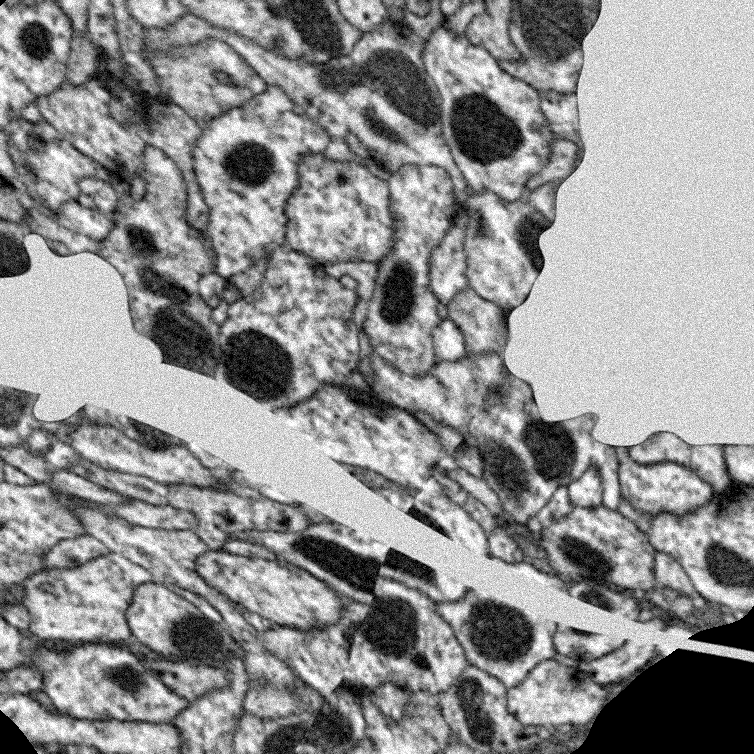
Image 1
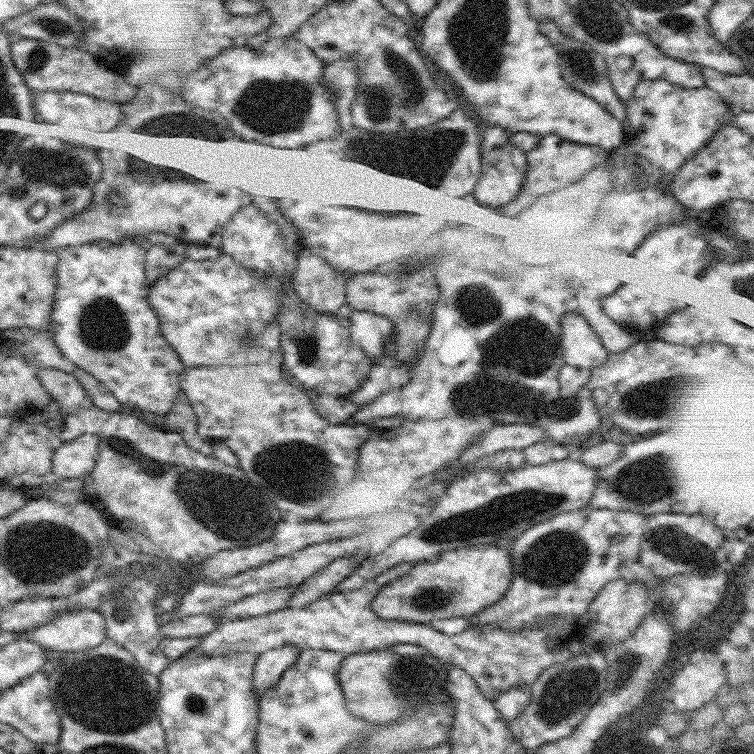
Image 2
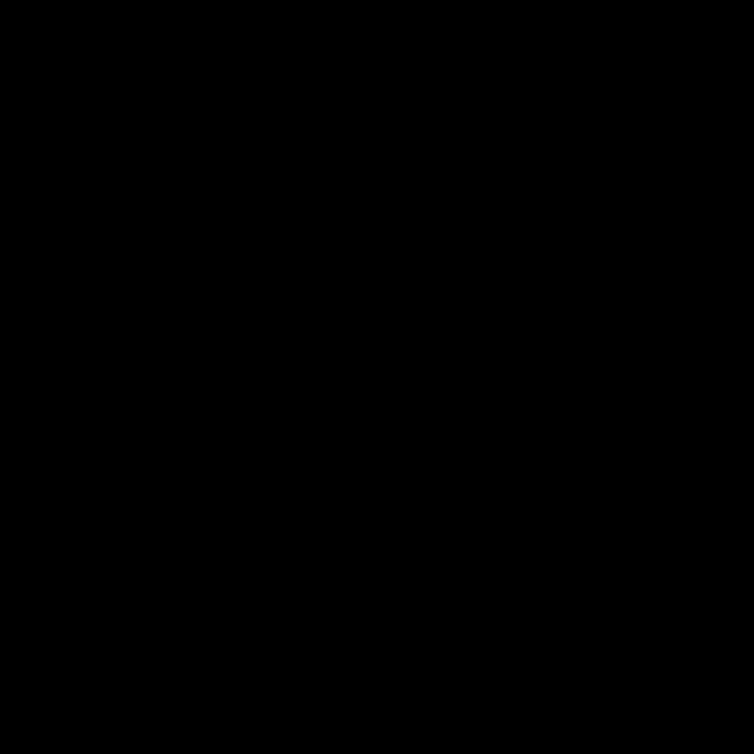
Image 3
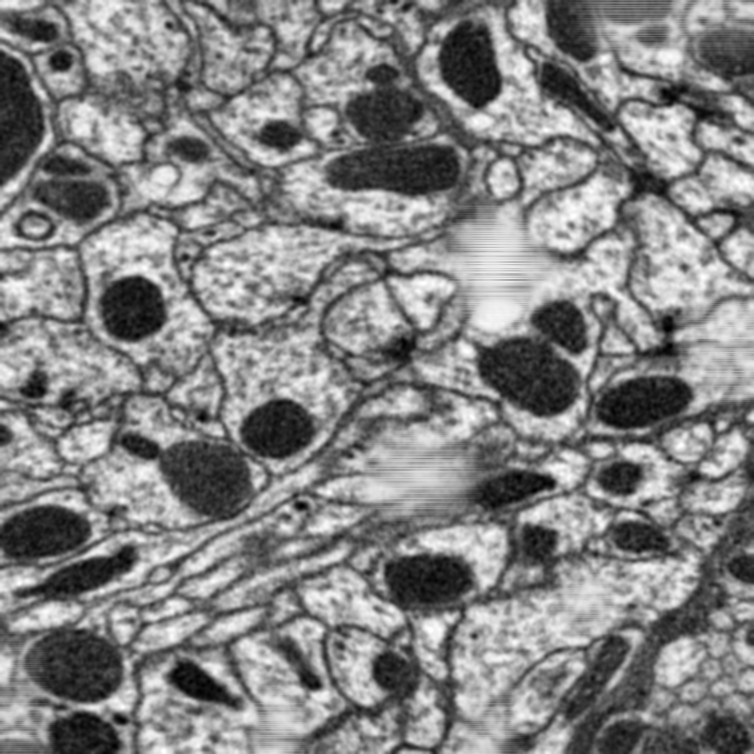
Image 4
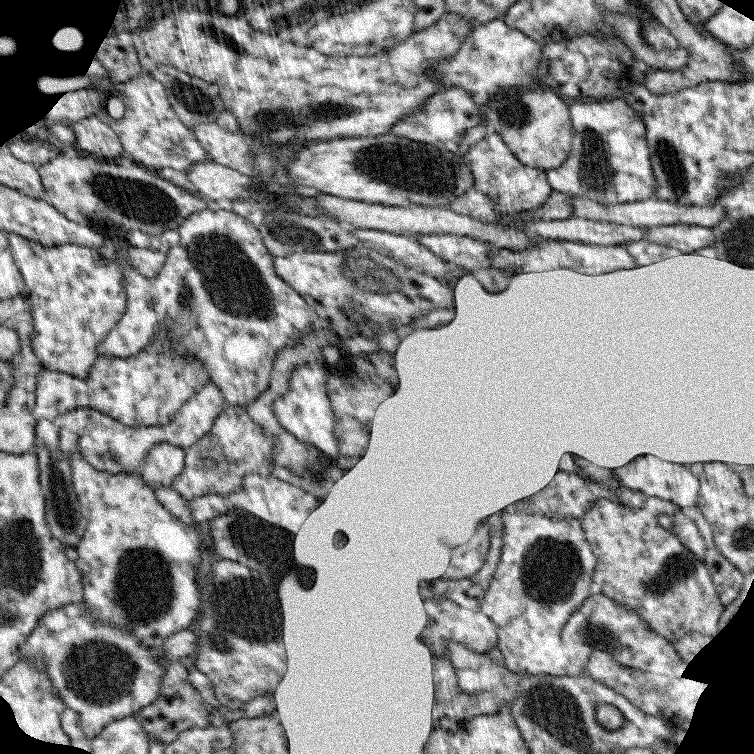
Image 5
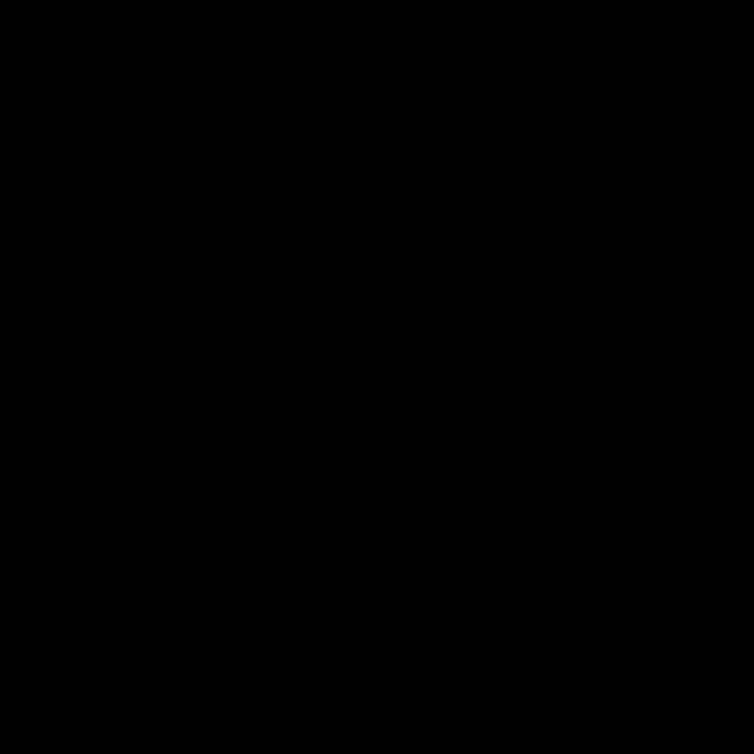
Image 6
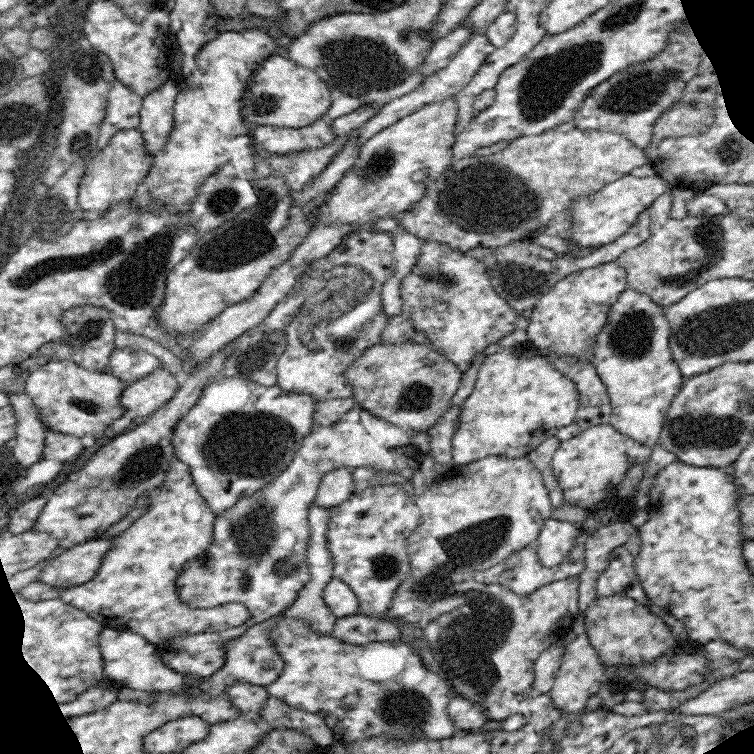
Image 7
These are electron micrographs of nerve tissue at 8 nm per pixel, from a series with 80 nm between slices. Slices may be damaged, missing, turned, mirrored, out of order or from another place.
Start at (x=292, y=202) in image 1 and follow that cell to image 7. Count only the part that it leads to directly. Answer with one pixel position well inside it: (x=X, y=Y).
(x=517, y=401)

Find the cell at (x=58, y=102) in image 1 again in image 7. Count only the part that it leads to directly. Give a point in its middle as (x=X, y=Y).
(x=680, y=256)

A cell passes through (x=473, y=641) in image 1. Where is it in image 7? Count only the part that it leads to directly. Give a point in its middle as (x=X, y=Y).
(x=70, y=399)

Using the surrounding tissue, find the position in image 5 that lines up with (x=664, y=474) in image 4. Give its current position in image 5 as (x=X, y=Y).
(x=130, y=128)

